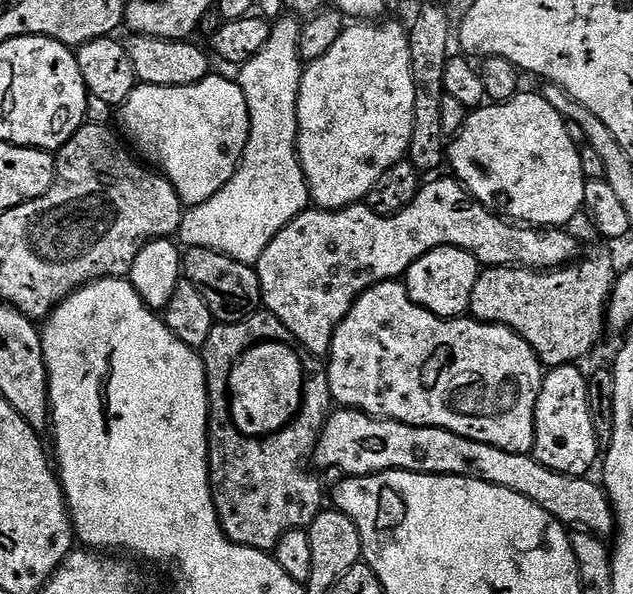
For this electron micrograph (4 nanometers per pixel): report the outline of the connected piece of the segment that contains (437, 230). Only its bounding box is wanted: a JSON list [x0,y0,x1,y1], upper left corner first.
[257,175,580,359]

